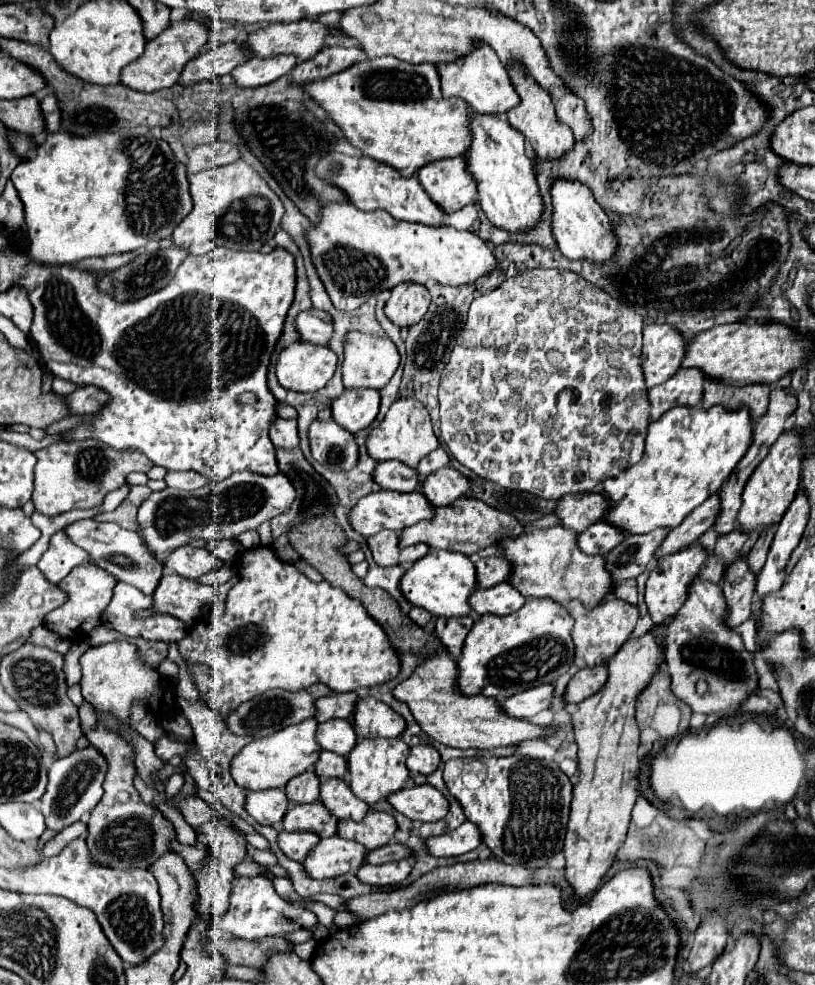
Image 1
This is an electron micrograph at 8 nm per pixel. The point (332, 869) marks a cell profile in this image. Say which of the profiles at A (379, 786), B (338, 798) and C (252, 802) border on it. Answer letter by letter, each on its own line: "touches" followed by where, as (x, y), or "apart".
A: apart
B: apart
C: apart

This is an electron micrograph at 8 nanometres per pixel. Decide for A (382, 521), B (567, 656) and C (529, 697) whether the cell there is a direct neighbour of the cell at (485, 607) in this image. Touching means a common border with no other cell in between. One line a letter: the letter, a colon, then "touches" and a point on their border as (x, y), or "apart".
A: apart
B: touches (503, 615)
C: apart

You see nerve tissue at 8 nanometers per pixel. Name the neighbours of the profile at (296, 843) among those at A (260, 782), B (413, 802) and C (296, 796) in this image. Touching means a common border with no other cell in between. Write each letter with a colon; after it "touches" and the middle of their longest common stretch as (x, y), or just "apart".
A: apart
B: apart
C: apart

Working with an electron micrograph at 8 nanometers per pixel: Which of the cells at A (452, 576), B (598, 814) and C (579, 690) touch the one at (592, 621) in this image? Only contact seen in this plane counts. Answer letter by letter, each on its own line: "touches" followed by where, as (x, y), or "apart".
A: apart
B: touches (616, 652)
C: touches (595, 665)

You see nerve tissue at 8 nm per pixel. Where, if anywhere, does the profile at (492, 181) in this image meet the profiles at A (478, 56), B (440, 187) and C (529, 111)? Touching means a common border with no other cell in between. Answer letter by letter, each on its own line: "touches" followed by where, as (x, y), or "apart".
A: touches (487, 114)
B: touches (470, 174)
C: touches (516, 129)

